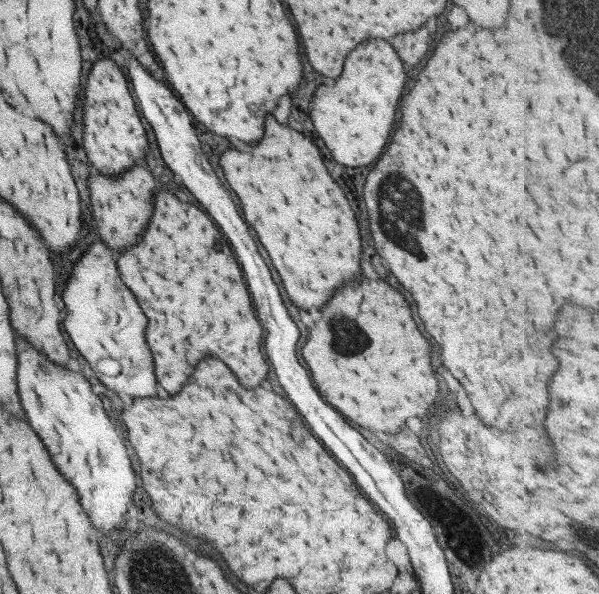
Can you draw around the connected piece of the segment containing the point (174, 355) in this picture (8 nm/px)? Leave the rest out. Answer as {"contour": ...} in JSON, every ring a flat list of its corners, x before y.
{"contour":[[157,193,153,199,153,215,141,241,119,255,117,271,147,317,145,343,153,355,155,379,169,395,175,395,185,385,193,367,205,355,219,357,219,361,231,369,231,373,245,389,257,387,263,381,267,373,267,363,261,355,263,329,251,311,251,301,241,277,241,269,233,259,225,237,219,235,203,211,177,201,171,193]]}

